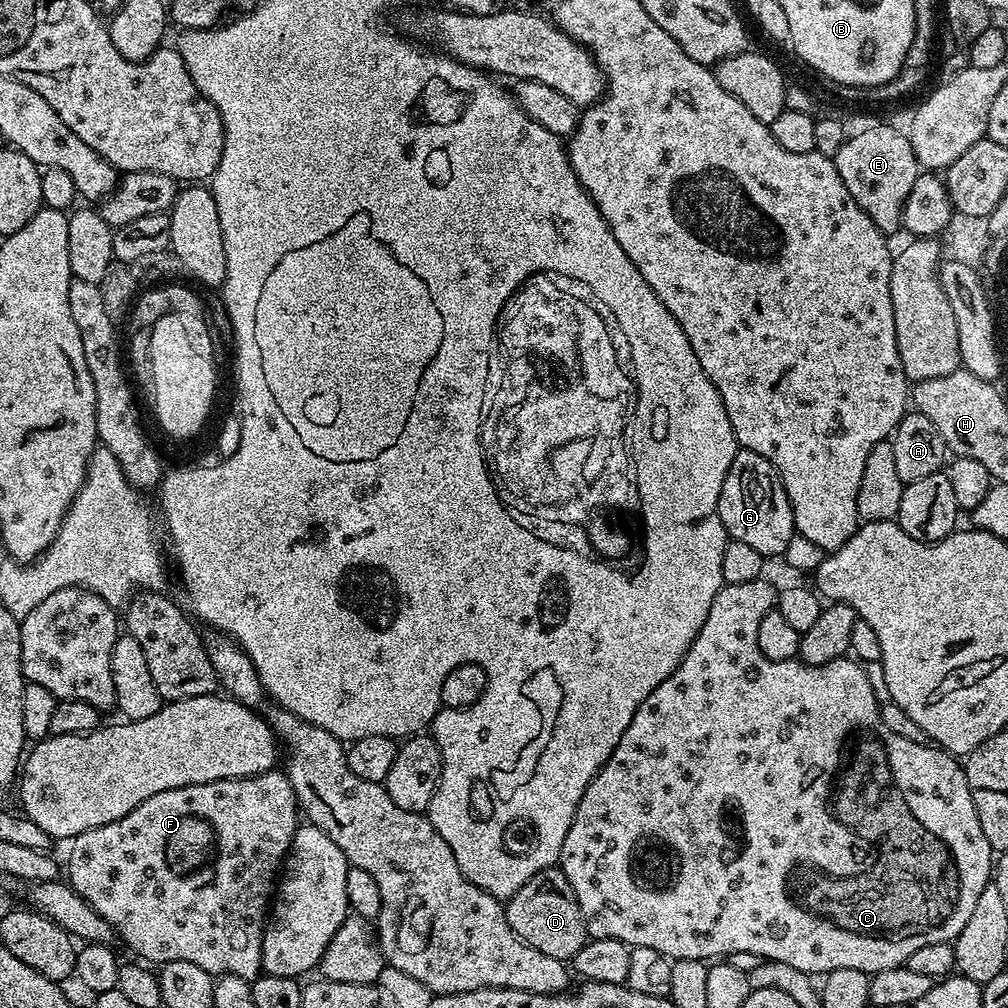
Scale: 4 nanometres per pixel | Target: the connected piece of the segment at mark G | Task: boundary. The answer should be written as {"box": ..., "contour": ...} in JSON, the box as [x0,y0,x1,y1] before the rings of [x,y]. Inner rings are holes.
{"box":[717,449,795,558],"contour":[[[737,449],[731,465],[725,469],[722,491],[717,496],[717,515],[731,539],[744,542],[765,558],[781,557],[795,536],[793,508],[774,466],[754,451]]]}

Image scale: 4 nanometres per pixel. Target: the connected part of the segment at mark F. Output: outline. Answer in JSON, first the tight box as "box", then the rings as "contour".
{"box":[66,771,298,982],"contour":[[[283,771],[259,772],[257,776],[246,778],[230,778],[218,782],[202,782],[194,786],[182,786],[174,790],[162,790],[162,794],[154,794],[154,798],[146,798],[142,806],[134,806],[126,818],[118,818],[118,822],[106,822],[106,826],[94,826],[94,830],[86,830],[72,837],[68,848],[68,868],[66,864],[66,882],[80,895],[106,922],[110,922],[113,933],[120,936],[137,952],[139,959],[159,966],[166,962],[191,962],[201,970],[206,970],[212,977],[237,976],[249,982],[262,972],[262,938],[264,926],[270,916],[270,901],[282,872],[284,857],[294,838],[298,827],[298,805],[294,786],[290,786],[287,775]]]}

